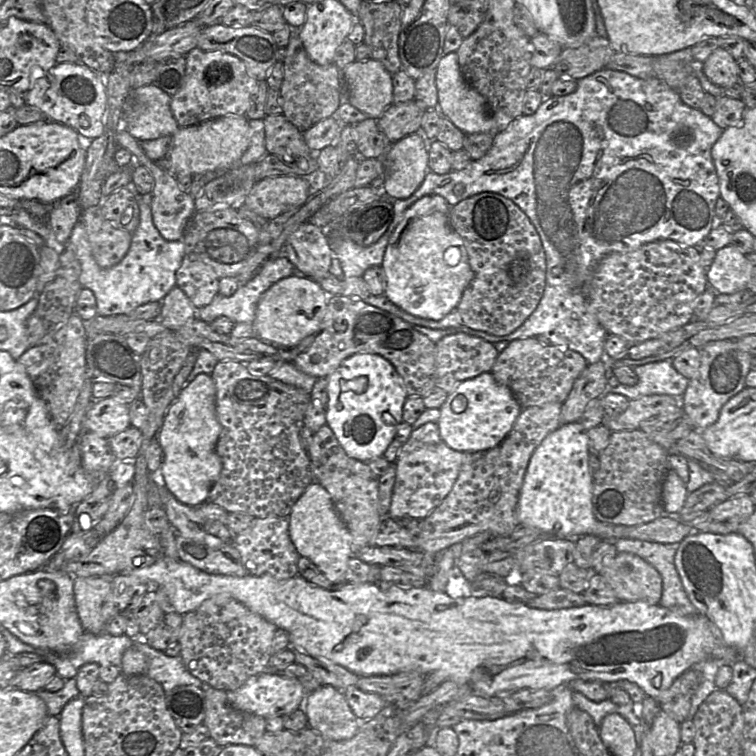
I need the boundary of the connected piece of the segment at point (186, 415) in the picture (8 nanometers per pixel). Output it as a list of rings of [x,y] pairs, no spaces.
[[[201,373],[187,387],[183,387],[173,401],[158,437],[162,449],[164,486],[179,502],[197,507],[207,501],[222,470],[222,460],[216,451],[220,433],[221,424],[216,415],[216,386],[211,375]]]

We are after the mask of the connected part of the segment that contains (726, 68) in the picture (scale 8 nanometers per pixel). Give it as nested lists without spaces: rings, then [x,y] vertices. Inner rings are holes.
[[[722,47],[710,54],[701,64],[701,70],[713,84],[722,88],[740,83],[737,61]]]

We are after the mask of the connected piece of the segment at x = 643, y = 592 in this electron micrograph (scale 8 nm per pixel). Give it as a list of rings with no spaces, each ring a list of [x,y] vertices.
[[[618,552],[599,574],[610,584],[619,602],[646,601],[652,605],[660,603],[662,577],[651,564],[637,555]]]

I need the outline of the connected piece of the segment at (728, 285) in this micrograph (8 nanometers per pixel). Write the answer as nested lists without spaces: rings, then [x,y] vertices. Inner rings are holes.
[[[728,245],[716,251],[715,258],[706,271],[708,288],[716,294],[733,294],[748,290],[751,264],[744,254]]]

